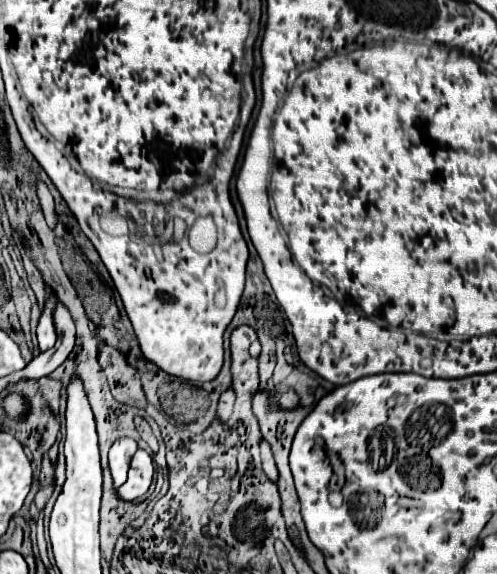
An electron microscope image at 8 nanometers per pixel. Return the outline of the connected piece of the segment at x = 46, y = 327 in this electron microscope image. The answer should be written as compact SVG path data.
M49 293L49 301L41 313L39 325L37 325L37 341L39 341L39 351L47 351L55 345L57 335L55 335L55 327L53 327L53 319L51 319L51 309L55 307L55 297L53 293Z

